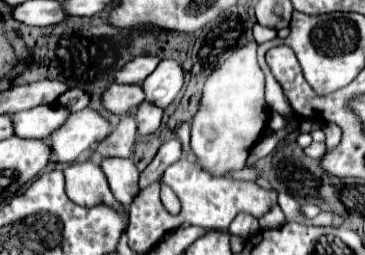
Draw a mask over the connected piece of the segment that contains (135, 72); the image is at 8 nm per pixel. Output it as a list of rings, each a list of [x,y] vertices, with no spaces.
[[[141,55],[141,57],[135,57],[123,69],[117,71],[115,83],[143,83],[151,75],[151,71],[157,69],[159,61],[161,59],[157,55]]]

